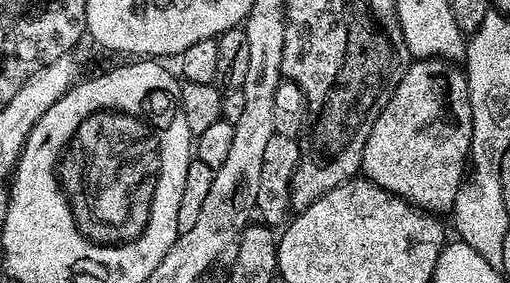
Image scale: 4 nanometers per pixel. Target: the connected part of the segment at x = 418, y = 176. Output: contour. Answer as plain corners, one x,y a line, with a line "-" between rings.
415,59
405,77
401,77
393,97
389,97
385,109
381,109
381,117
377,117
377,121
373,121
373,129
369,129
362,174
381,189
401,196
406,203
430,211
436,217
446,216
454,209
457,193
465,182
472,133
473,117
464,68
445,59

